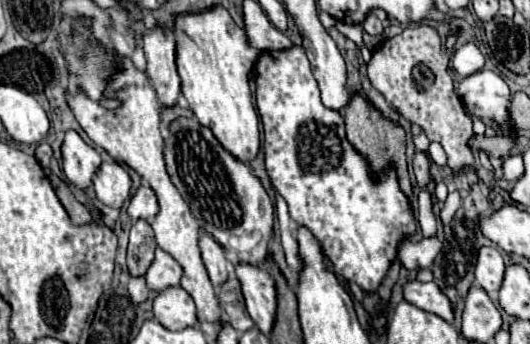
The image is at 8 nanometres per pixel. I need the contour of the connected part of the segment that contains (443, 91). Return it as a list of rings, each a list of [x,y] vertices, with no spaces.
[[[406,27],[400,35],[384,41],[370,57],[368,77],[388,103],[392,103],[408,121],[418,123],[430,141],[438,141],[444,147],[452,171],[460,171],[474,163],[474,155],[468,147],[472,117],[464,111],[460,97],[454,93],[448,75],[448,55],[442,55],[440,37],[432,27]]]

